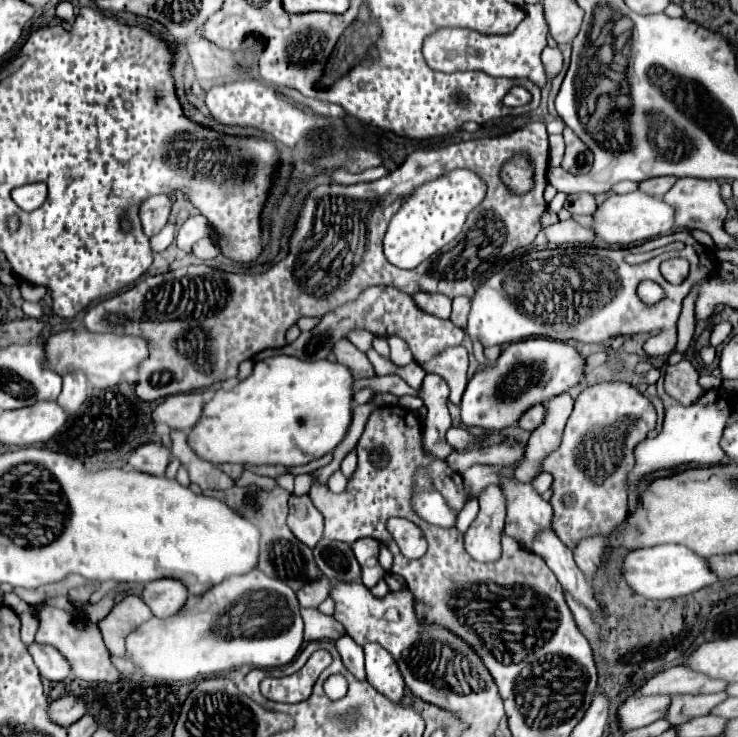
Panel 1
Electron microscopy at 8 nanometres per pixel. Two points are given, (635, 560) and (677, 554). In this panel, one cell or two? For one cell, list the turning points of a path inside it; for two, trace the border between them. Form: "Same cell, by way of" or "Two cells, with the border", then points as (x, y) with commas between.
Same cell, by way of (655, 556)

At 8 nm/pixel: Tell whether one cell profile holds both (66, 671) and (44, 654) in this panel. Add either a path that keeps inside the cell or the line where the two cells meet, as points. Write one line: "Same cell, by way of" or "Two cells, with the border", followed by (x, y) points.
Same cell, by way of (48, 672)

